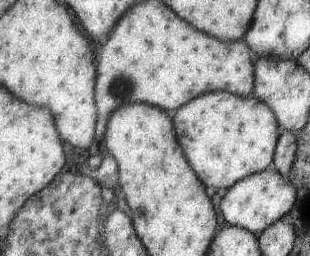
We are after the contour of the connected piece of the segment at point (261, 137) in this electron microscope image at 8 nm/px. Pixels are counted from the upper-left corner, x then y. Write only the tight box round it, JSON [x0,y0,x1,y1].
[170,90,280,188]

